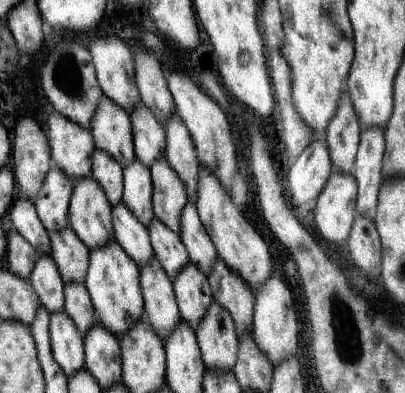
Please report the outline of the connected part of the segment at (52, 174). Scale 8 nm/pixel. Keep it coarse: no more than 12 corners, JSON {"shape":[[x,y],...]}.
{"shape":[[52,158],[32,202],[48,233],[69,226],[74,185]]}

